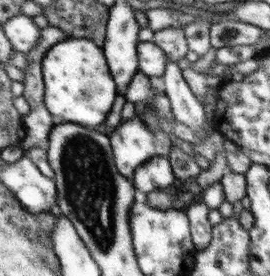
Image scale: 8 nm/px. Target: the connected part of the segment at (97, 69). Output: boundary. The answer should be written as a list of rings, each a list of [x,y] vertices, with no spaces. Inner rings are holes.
[[[67,37],[50,47],[42,59],[45,107],[52,112],[54,123],[71,122],[95,129],[104,123],[111,111],[118,87],[109,75],[103,51],[95,41]]]

